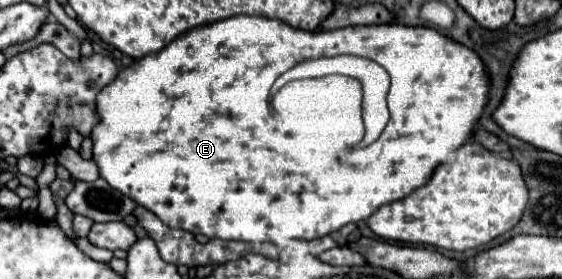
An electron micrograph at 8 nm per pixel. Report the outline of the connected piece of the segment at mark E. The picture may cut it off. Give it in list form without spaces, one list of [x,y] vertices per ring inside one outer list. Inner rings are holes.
[[[229,17],[225,21],[215,21],[213,25],[201,25],[195,29],[185,31],[181,37],[173,39],[165,49],[145,55],[127,69],[121,69],[119,75],[101,91],[97,97],[97,111],[101,115],[101,121],[93,129],[93,159],[99,165],[101,177],[123,195],[131,197],[139,205],[153,211],[165,225],[185,229],[193,235],[207,235],[207,237],[219,237],[219,239],[233,239],[233,241],[247,241],[247,243],[281,243],[285,239],[317,239],[323,235],[329,235],[337,229],[341,229],[347,223],[357,223],[367,219],[375,209],[379,209],[385,203],[399,201],[407,197],[413,189],[425,185],[437,165],[445,161],[445,157],[451,157],[457,153],[457,147],[467,143],[473,137],[473,129],[485,109],[485,97],[489,97],[489,77],[485,77],[485,65],[481,65],[481,59],[471,53],[471,49],[465,49],[465,45],[457,45],[451,37],[439,33],[431,27],[411,27],[411,25],[357,25],[357,27],[343,27],[335,31],[303,31],[293,29],[291,25],[285,25],[285,21],[277,19],[265,19],[265,17]],[[333,55],[357,55],[377,61],[385,67],[385,71],[391,77],[391,91],[387,97],[391,121],[387,123],[383,135],[371,143],[365,149],[353,151],[353,143],[357,143],[363,135],[363,123],[361,123],[361,99],[335,99],[335,75],[321,77],[321,79],[305,79],[305,81],[293,81],[285,85],[275,97],[273,97],[273,115],[269,113],[269,89],[273,81],[291,69],[293,65],[315,59],[315,57],[333,57]]]

